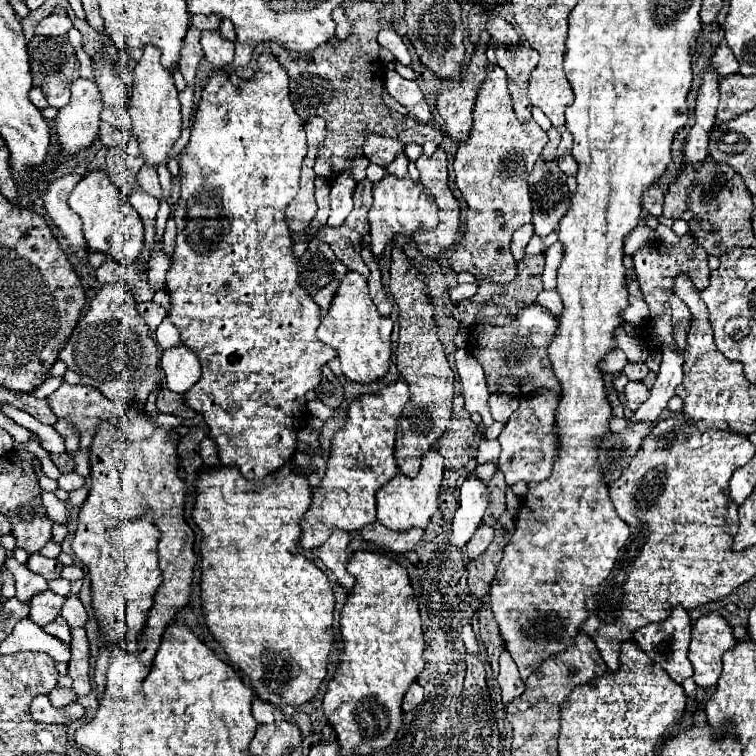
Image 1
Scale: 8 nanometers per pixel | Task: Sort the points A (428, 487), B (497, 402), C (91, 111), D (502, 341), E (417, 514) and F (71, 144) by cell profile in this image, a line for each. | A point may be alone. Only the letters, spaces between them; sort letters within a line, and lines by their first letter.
A E
B
C F
D

